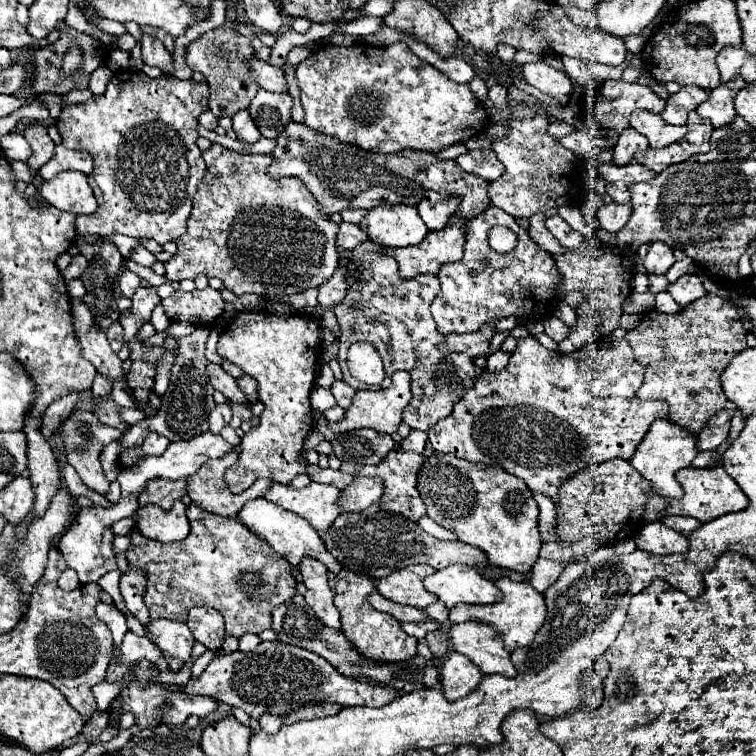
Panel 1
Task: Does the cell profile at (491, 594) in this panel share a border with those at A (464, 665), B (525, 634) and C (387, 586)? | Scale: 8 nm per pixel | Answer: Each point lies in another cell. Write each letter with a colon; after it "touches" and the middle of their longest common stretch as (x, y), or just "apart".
A: apart
B: touches (483, 604)
C: touches (426, 588)

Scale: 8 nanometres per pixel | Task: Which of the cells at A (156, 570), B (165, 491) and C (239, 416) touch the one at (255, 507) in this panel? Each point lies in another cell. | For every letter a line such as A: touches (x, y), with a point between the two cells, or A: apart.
A: touches (264, 540)
B: apart
C: apart

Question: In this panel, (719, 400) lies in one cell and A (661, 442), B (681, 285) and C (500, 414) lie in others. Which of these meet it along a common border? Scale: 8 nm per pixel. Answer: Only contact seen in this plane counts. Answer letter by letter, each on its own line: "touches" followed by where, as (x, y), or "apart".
A: touches (682, 426)
B: touches (695, 300)
C: touches (634, 353)

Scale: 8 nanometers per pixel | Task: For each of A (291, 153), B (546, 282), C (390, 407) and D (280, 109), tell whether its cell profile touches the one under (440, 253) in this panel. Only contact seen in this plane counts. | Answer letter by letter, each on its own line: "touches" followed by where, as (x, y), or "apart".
A: touches (461, 216)
B: touches (462, 250)
C: apart
D: apart

